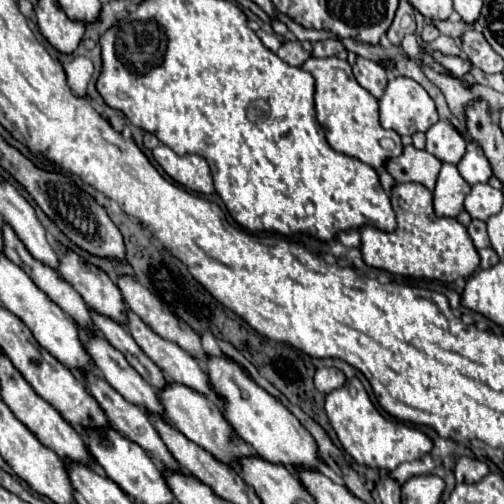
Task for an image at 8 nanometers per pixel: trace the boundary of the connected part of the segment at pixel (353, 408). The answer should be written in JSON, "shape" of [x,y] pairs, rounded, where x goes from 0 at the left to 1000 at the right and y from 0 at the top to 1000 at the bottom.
{"shape":[[[710,750],[687,754],[679,770],[659,774],[647,786],[647,821],[671,861],[683,893],[710,917],[746,933],[786,933],[798,917],[833,913],[857,893],[857,877],[845,861],[825,849],[813,849],[782,829],[762,829],[734,798],[718,758]]]}

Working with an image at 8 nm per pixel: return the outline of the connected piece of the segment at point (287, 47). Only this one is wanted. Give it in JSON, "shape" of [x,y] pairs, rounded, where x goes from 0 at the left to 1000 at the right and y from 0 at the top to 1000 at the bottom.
{"shape":[[[567,79],[548,107],[575,131],[599,131],[619,111],[619,83]]]}

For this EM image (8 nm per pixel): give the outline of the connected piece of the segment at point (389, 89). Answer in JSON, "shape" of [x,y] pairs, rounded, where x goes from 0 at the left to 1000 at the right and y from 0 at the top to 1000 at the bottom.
{"shape":[[[778,155],[766,167],[750,206],[758,254],[778,254],[794,270],[845,262],[869,242],[861,198],[817,155]]]}

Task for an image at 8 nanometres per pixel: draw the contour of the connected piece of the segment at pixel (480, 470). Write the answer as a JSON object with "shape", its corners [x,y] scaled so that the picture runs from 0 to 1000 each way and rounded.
{"shape":[[[917,905],[917,909],[905,917],[901,937],[905,937],[905,956],[940,960],[940,956],[956,952],[972,933],[968,933],[968,921],[964,921],[964,917],[944,913],[944,909]]]}

